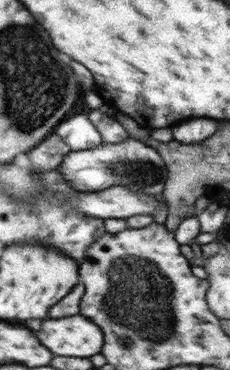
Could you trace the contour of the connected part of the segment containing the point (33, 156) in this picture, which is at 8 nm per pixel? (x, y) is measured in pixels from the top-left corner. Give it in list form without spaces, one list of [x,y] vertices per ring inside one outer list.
[[[54,134],[54,136],[50,136],[50,140],[44,140],[40,146],[30,150],[27,156],[33,170],[49,171],[58,169],[64,158],[72,151],[72,147],[64,142],[62,137]]]

